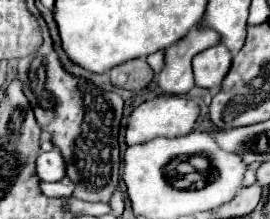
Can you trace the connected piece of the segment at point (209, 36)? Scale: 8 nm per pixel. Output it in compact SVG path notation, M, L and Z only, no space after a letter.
M192 29L184 39L166 49L166 67L158 75L158 87L168 95L186 95L194 87L192 57L218 43L212 29Z

